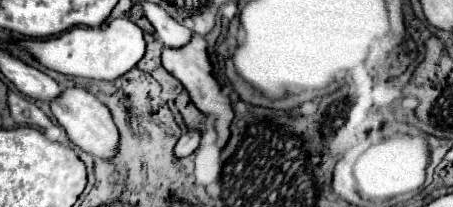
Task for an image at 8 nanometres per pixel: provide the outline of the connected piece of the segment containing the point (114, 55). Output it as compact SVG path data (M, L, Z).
M116 18L98 28L86 28L86 26L72 28L46 42L22 40L22 46L30 54L34 54L34 58L40 60L46 68L52 68L56 72L94 80L116 80L138 64L138 60L144 56L146 40L144 32L132 20Z

